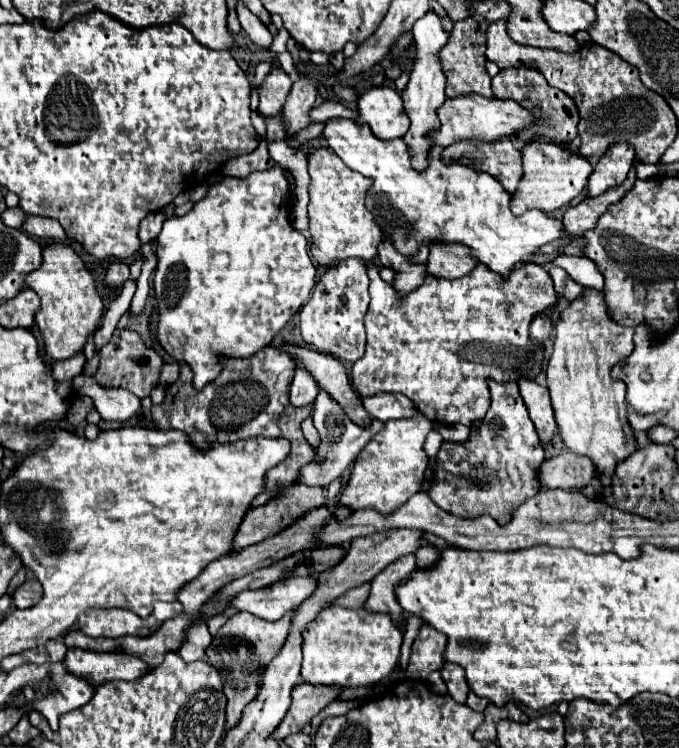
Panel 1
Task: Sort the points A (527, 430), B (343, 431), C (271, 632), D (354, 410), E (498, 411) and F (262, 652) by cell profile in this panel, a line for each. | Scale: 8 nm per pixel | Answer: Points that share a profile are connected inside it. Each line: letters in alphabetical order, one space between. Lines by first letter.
A E
B
C F
D

